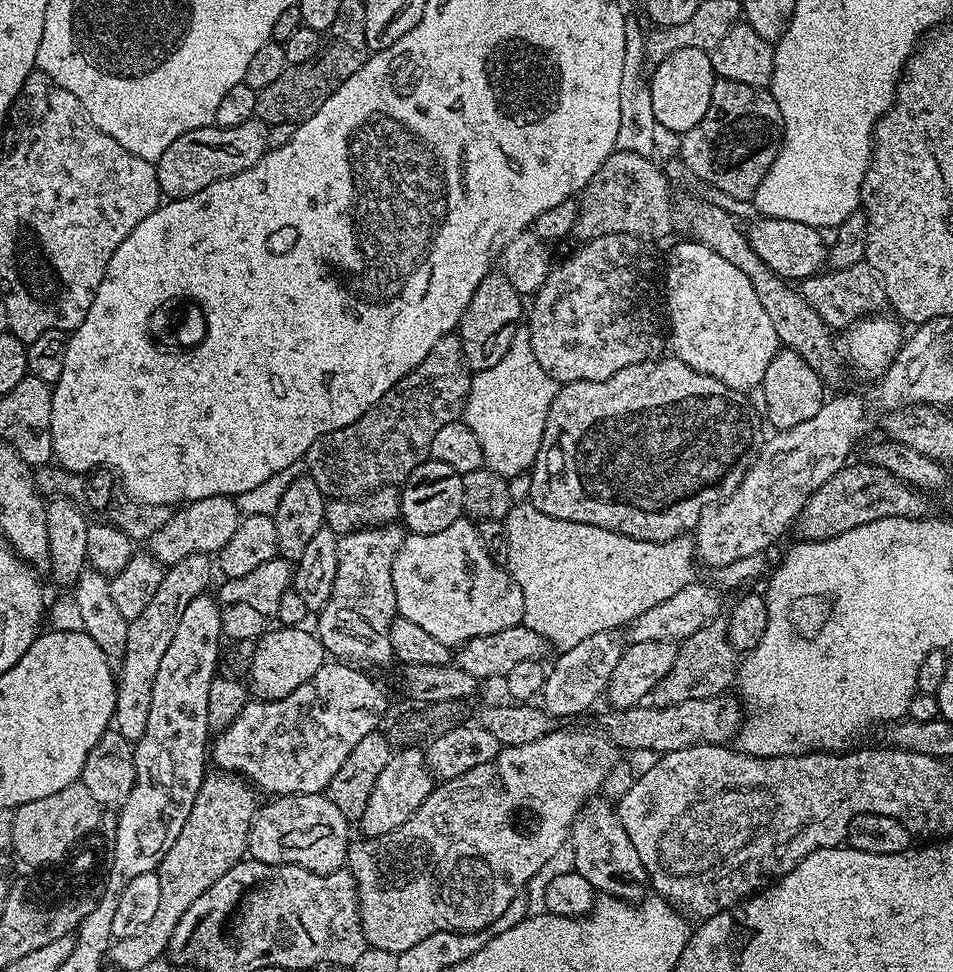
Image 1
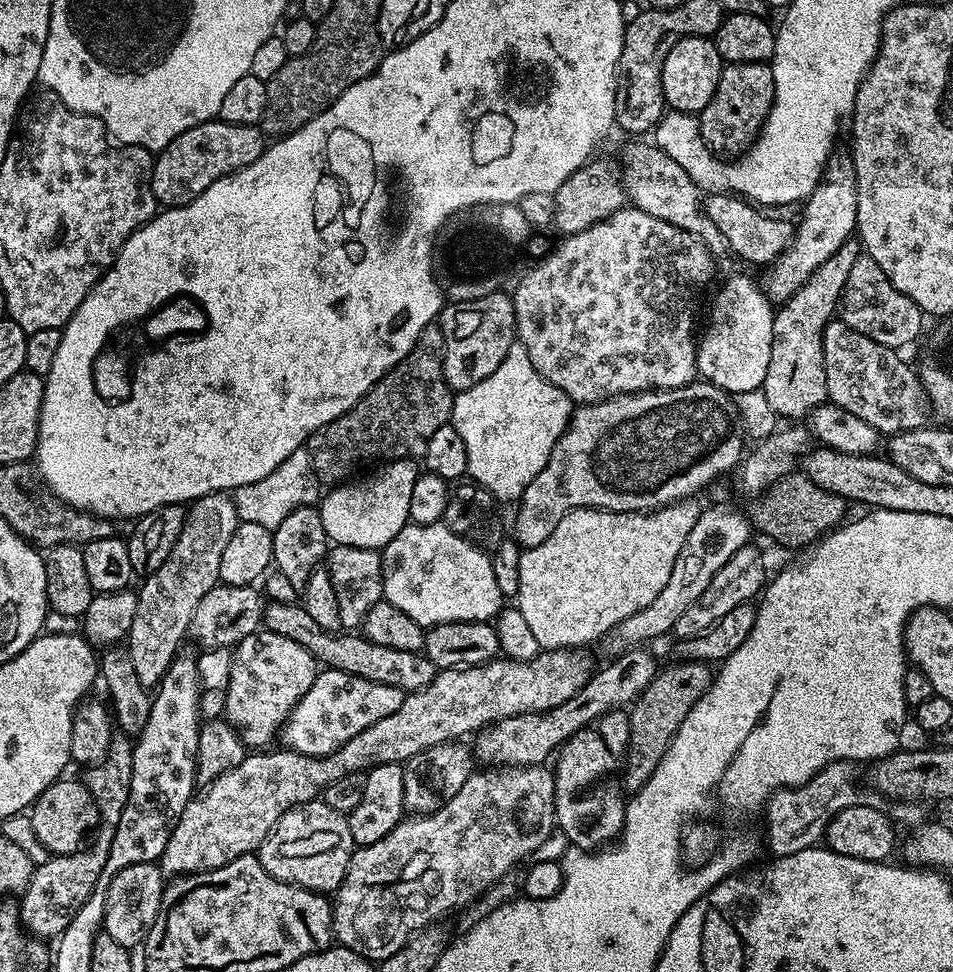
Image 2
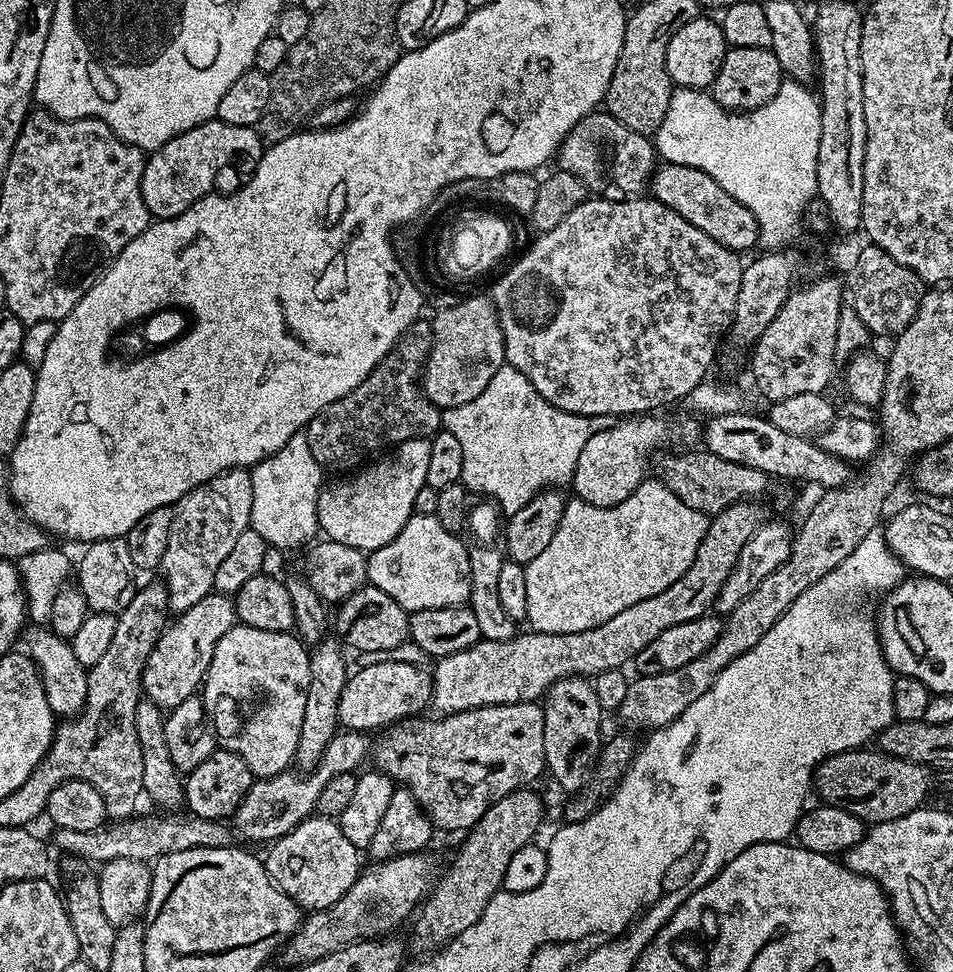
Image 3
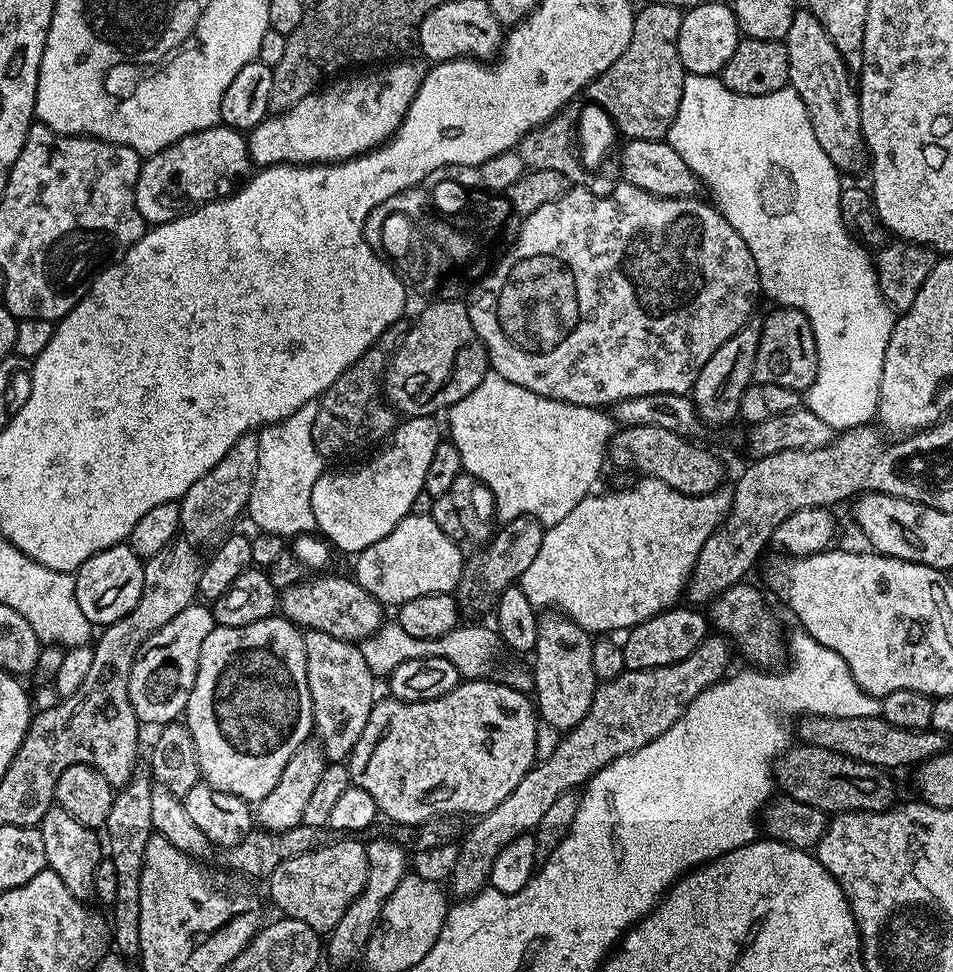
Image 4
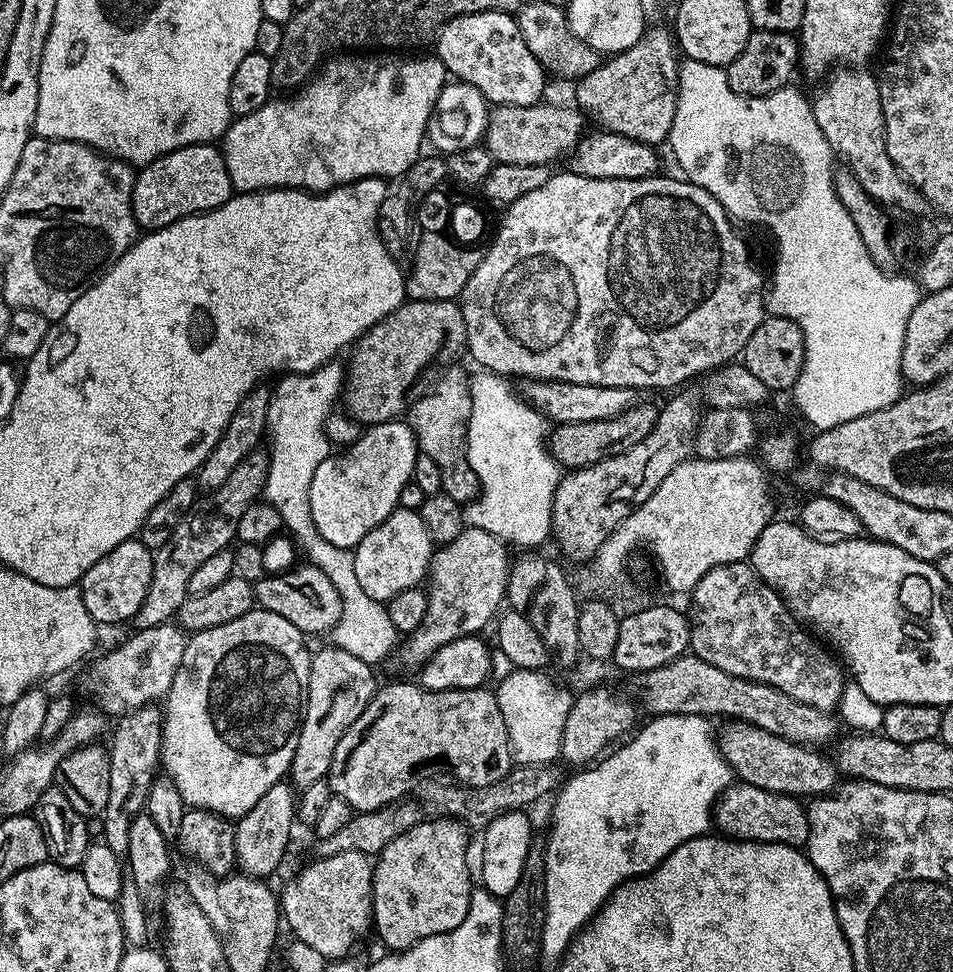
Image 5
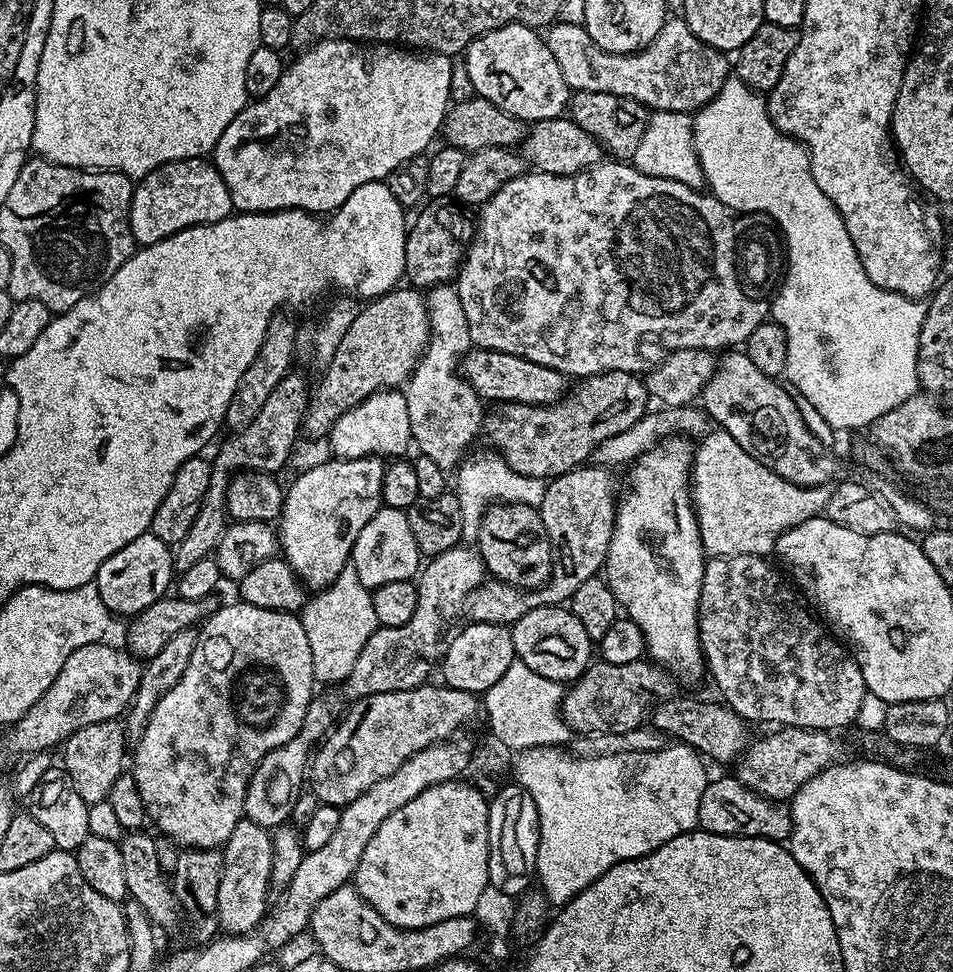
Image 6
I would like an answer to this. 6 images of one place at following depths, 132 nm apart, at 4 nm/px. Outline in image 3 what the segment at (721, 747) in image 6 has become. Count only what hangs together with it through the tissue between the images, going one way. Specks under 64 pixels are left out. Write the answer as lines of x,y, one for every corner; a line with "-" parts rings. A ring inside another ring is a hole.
879,750
839,752
814,769
814,792
823,803
846,810
869,825
902,818
925,803
933,773
925,765
912,764
-
932,775
932,776
931,776

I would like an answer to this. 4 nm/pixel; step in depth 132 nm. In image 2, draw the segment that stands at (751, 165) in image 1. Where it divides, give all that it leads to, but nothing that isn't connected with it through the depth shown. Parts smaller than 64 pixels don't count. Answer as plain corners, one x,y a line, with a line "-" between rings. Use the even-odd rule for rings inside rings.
725,63
720,70
714,98
710,98
708,105
698,114
700,136
704,144
711,148
713,153
723,154
728,158
739,157
752,147
756,137
759,136
775,97
774,68
771,63

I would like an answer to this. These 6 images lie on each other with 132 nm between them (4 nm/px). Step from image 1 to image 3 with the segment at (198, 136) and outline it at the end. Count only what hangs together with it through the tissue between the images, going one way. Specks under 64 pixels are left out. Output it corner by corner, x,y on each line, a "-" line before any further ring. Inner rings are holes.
217,118
170,138
170,142
155,149
144,162
142,198
149,213
162,220
172,220
215,189
212,187
216,184
216,175
227,164
232,168
255,170
264,156
265,147
255,127
230,125

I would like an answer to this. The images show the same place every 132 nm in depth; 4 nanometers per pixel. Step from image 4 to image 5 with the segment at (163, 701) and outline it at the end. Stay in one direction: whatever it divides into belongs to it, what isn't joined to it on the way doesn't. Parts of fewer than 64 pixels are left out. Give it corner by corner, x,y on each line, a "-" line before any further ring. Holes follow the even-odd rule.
172,622
133,633
129,640
122,641
105,656
97,655
88,672
88,688
100,703
97,704
99,711
112,718
127,716
148,704
163,701
174,682
174,674
178,674
182,654
188,645
184,629

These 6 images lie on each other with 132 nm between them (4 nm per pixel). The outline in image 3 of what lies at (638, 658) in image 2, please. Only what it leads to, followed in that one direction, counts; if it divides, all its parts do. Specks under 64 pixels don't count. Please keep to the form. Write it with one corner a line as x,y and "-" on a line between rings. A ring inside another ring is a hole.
539,703
491,704
465,712
450,712
436,718
440,720
420,719
389,727
381,735
385,736
380,745
377,748
375,745
374,760
376,756
379,771
407,788
437,829
445,828
448,832
456,832
459,828
471,830
492,804
531,785
528,783
545,771
544,709

